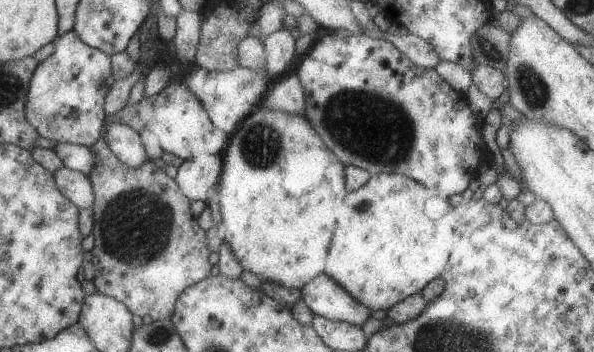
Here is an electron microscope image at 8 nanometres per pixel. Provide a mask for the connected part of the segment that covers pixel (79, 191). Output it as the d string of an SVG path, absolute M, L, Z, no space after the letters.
M64 166L55 177L61 191L80 209L92 209L96 204L94 185L86 174Z

